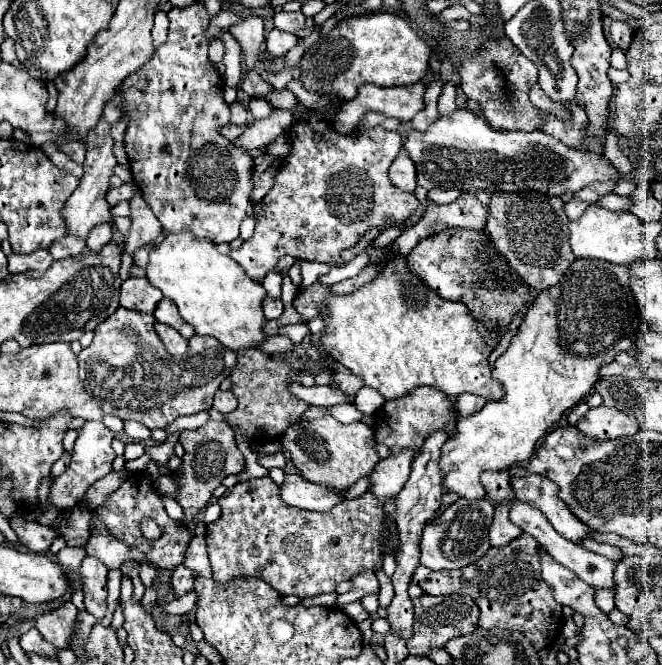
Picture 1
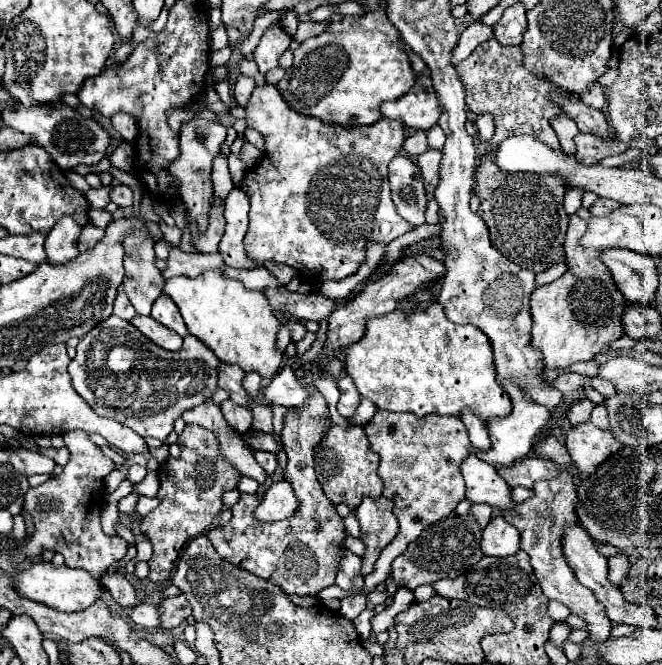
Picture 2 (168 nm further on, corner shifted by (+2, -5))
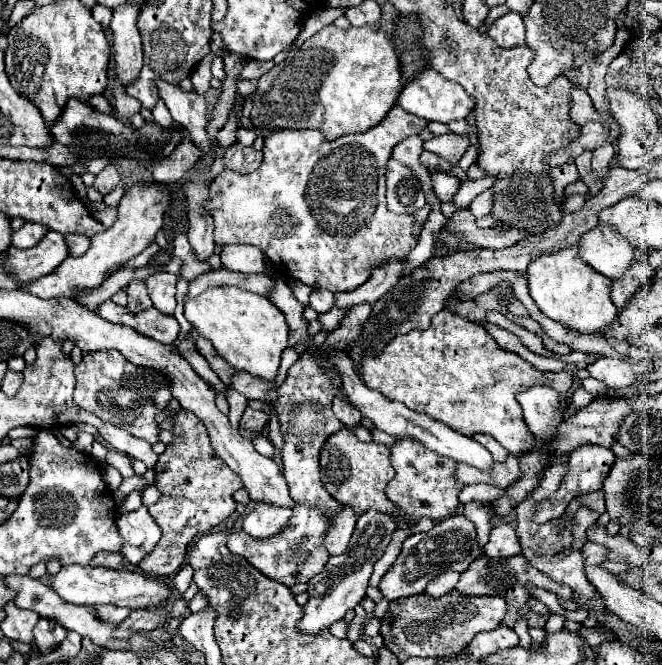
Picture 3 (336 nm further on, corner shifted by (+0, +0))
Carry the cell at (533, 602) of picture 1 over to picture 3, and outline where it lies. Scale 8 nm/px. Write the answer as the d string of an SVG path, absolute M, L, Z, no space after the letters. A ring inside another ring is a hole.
M483 556L483 558L477 558L475 562L471 562L471 566L461 574L459 582L457 582L457 590L463 592L463 594L471 594L471 596L489 596L489 594L499 594L503 596L503 600L507 603L508 611L503 619L503 623L513 628L515 620L521 616L521 614L527 614L529 618L529 626L535 626L535 628L545 628L545 622L547 622L547 616L537 616L529 610L527 606L527 598L529 598L529 592L525 588L525 584L533 584L533 586L541 586L545 590L551 590L555 594L565 600L571 600L573 591L567 585L557 584L553 580L549 580L547 576L543 576L543 572L539 572L537 568L531 568L531 564L527 564L527 560L523 560L523 556L513 556L513 558L507 558L507 560L491 560L489 556Z

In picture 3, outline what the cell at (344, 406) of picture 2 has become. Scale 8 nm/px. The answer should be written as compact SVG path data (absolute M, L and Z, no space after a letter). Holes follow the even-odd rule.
M333 400L333 412L335 412L335 416L347 426L347 428L355 428L355 426L359 426L361 424L361 412L355 408L355 406L351 406L351 404L347 404L347 402L343 402L343 400Z

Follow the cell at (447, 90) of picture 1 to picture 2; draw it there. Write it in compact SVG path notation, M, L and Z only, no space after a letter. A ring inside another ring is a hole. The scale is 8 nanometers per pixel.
M435 125L427 130L427 141L430 148L443 150L446 135L439 125Z

